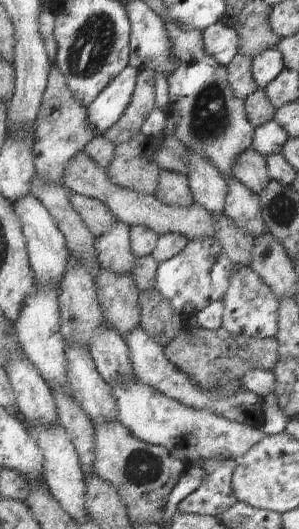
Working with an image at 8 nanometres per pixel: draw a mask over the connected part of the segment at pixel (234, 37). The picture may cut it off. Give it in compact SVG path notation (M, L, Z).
M222 21L208 26L202 31L206 53L214 57L219 65L228 66L230 61L239 53L239 35Z

